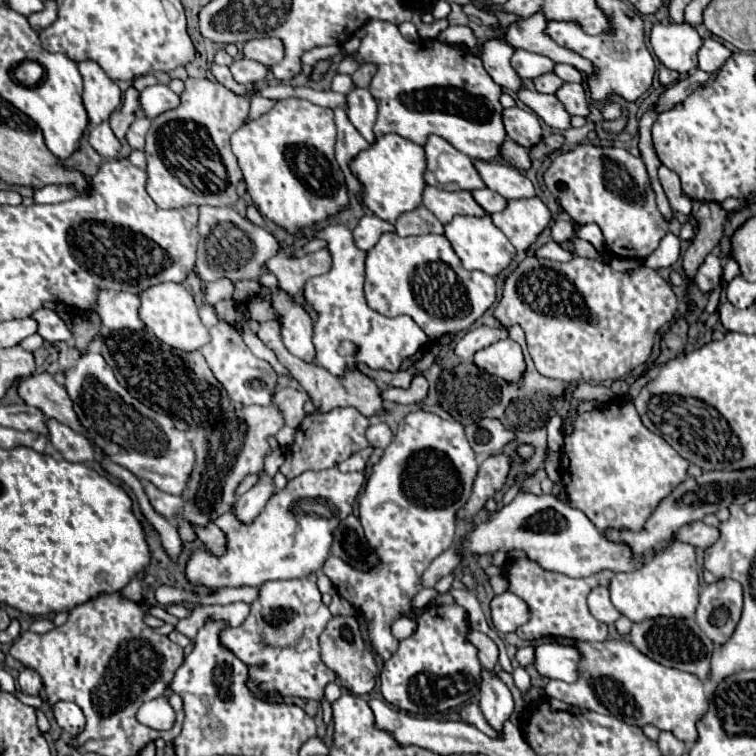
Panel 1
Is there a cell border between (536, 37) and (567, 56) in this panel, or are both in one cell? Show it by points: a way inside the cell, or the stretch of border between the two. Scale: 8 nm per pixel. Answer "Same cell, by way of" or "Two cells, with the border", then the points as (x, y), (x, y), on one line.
Same cell, by way of (552, 47)

